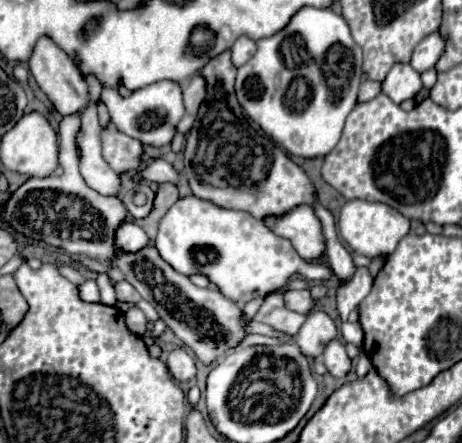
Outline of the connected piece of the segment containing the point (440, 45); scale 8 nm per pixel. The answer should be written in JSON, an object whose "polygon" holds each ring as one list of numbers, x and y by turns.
{"polygon":[[432,33,432,35,424,37,424,39,416,45,416,49,414,49,414,53,412,53,410,65,412,65,418,73,424,73,424,71,428,71,428,69,434,67,434,63,438,61,438,57,440,57,442,51,444,51,444,39,440,37,440,33]]}

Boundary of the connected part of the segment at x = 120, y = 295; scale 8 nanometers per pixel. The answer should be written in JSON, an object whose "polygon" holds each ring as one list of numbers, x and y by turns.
{"polygon":[[120,281,120,283,116,283,116,299,118,301,138,303,142,297,140,297,140,293,128,281]]}

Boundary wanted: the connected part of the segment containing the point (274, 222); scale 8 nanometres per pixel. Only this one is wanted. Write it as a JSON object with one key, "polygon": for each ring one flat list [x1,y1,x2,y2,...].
{"polygon":[[298,205,284,217,268,217,266,225,272,225,276,235,290,239,304,261,318,261,326,251,322,223,310,205]]}

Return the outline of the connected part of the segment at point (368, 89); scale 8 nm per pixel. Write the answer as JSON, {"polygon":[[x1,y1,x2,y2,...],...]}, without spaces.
{"polygon":[[366,79,366,81,362,81,362,85,360,85,358,103,372,101,378,93,380,93,380,83,378,83,378,81,372,81,372,79]]}

